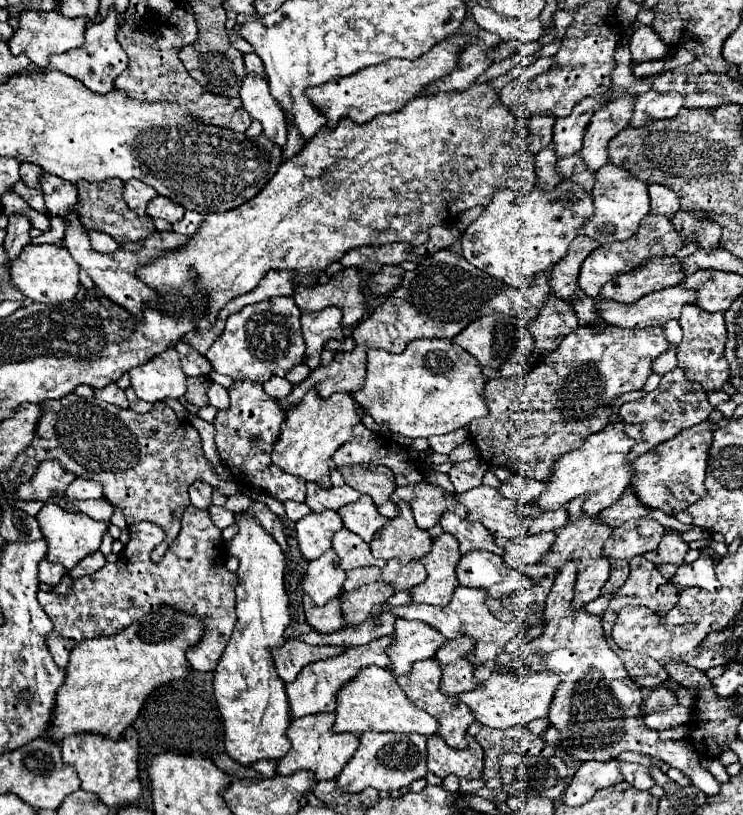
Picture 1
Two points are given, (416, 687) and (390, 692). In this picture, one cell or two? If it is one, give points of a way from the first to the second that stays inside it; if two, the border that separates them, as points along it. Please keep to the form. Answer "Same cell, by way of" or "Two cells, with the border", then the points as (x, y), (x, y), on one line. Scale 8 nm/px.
Two cells, with the border (396, 678), (406, 697), (418, 709), (429, 713), (438, 721), (440, 727), (438, 727), (436, 734)

